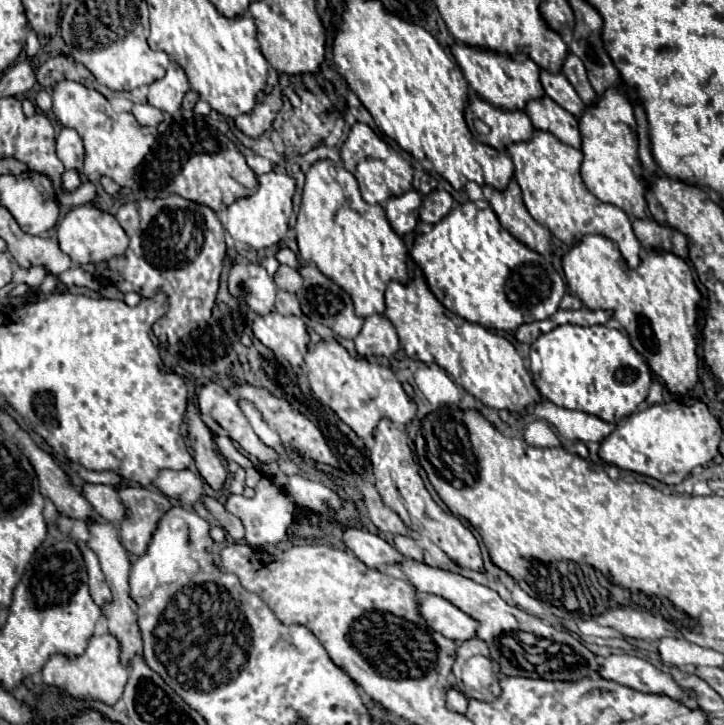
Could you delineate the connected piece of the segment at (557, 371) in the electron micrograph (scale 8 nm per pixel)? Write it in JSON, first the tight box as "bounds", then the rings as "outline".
{"bounds":[531,326,653,424],"outline":[[[557,326],[547,334],[541,334],[531,344],[531,370],[533,370],[533,382],[543,398],[551,400],[553,404],[569,410],[587,412],[593,416],[599,416],[601,420],[609,424],[617,424],[619,420],[633,414],[639,404],[645,402],[649,396],[649,388],[653,382],[653,372],[647,366],[647,360],[633,348],[629,336],[621,330],[607,328],[607,326]]]}

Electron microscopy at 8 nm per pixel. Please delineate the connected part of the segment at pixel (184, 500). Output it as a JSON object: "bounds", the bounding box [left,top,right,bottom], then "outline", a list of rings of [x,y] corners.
{"bounds":[155,470,203,506],"outline":[[[161,470],[155,480],[155,486],[163,494],[167,494],[167,498],[175,498],[183,506],[193,506],[203,496],[203,480],[191,470]]]}

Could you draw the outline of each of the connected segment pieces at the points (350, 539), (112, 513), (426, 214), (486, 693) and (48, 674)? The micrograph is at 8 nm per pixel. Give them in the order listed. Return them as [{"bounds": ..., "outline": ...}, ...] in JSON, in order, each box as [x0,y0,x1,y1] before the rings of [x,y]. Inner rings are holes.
[{"bounds":[343,528,405,570],"outline":[[[347,528],[343,534],[343,542],[347,544],[349,550],[353,550],[353,554],[361,562],[375,570],[393,566],[395,562],[399,562],[399,558],[405,558],[395,546],[391,546],[389,542],[381,540],[377,534],[371,532]]]},{"bounds":[81,484,125,524],"outline":[[[85,484],[85,488],[81,492],[91,502],[91,506],[95,508],[95,512],[99,516],[103,516],[105,520],[109,520],[113,524],[123,522],[125,506],[123,506],[123,502],[119,502],[119,494],[113,486]]]},{"bounds":[421,190,453,224],"outline":[[[433,190],[425,196],[421,206],[421,220],[427,224],[437,224],[441,218],[445,218],[451,212],[453,198],[445,190]]]},{"bounds":[452,638,501,702],"outline":[[[481,638],[459,644],[452,672],[462,681],[467,699],[491,702],[501,694],[500,666],[492,660],[487,644]]]},{"bounds":[43,634,129,706],"outline":[[[103,634],[103,636],[93,636],[85,648],[85,652],[75,658],[63,658],[63,656],[53,656],[43,672],[43,684],[47,686],[55,686],[59,688],[65,696],[73,698],[73,700],[81,700],[81,702],[91,702],[91,700],[99,700],[103,704],[115,706],[117,700],[123,694],[125,682],[129,678],[129,666],[123,666],[119,662],[119,642],[115,636],[111,634]]]}]

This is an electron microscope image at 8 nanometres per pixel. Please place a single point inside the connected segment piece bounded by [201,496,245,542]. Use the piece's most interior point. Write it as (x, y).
(234, 528)

